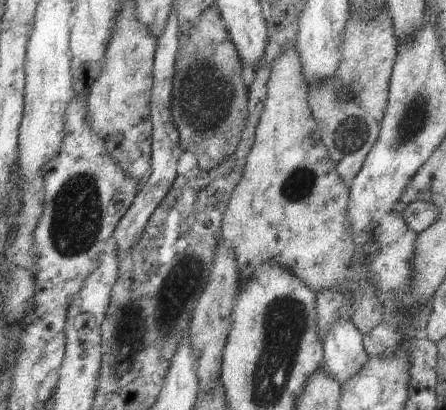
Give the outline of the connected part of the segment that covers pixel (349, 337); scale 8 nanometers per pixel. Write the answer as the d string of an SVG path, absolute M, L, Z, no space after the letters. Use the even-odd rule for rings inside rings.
M341 318L334 323L323 345L324 371L342 383L342 387L359 374L371 358L362 331L349 318Z

